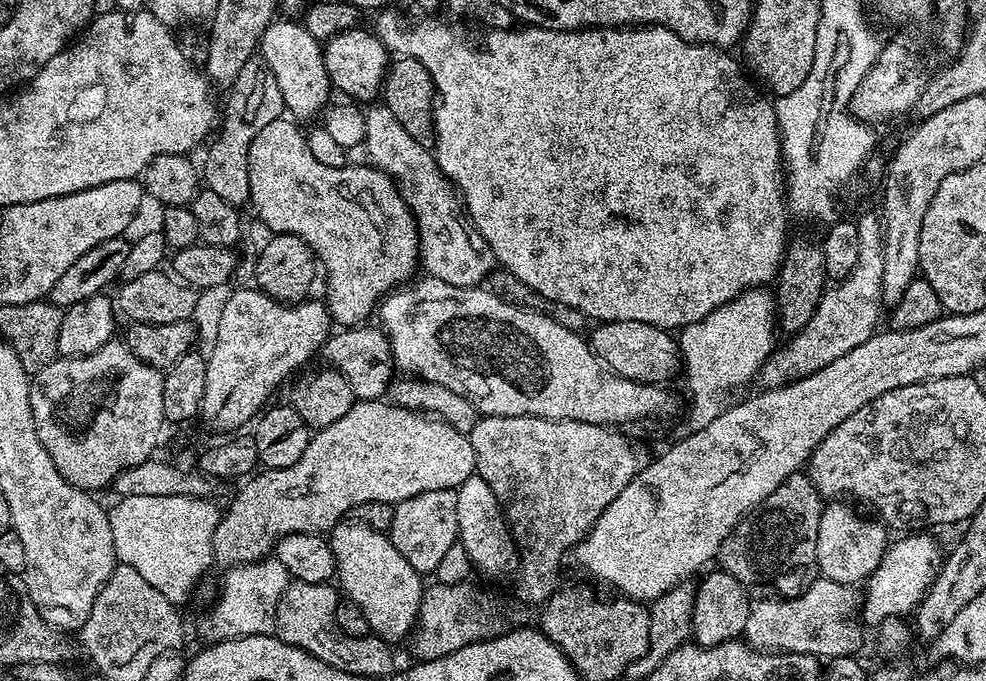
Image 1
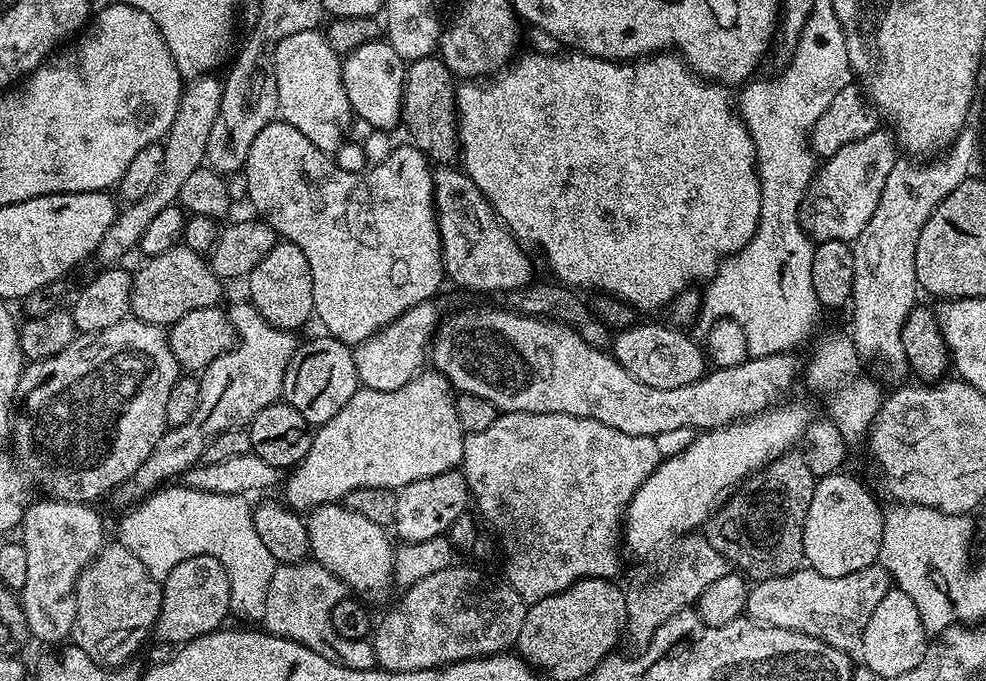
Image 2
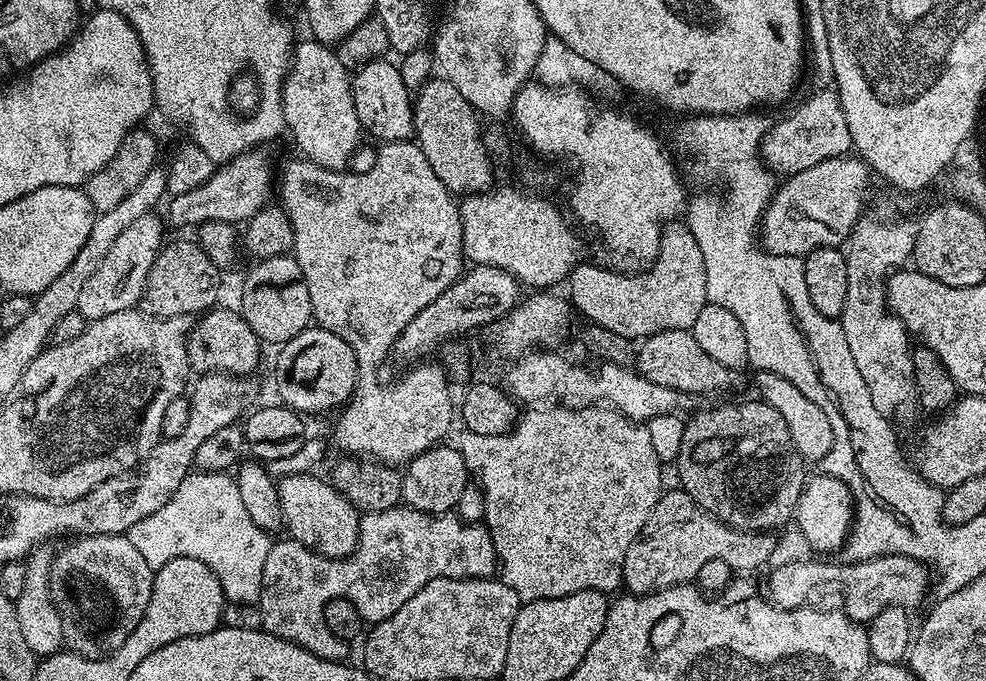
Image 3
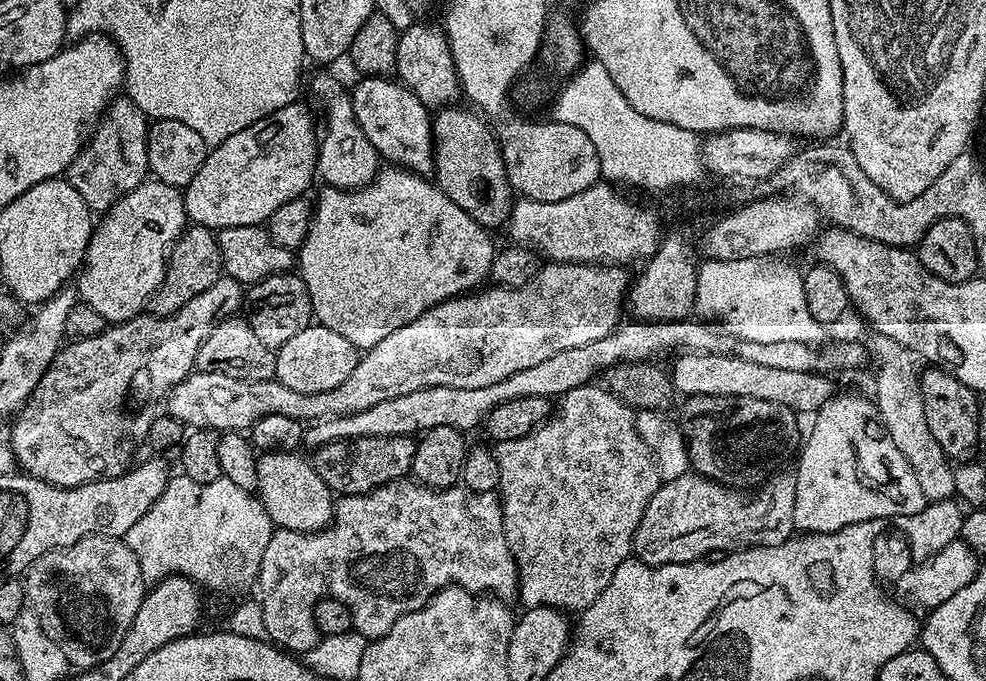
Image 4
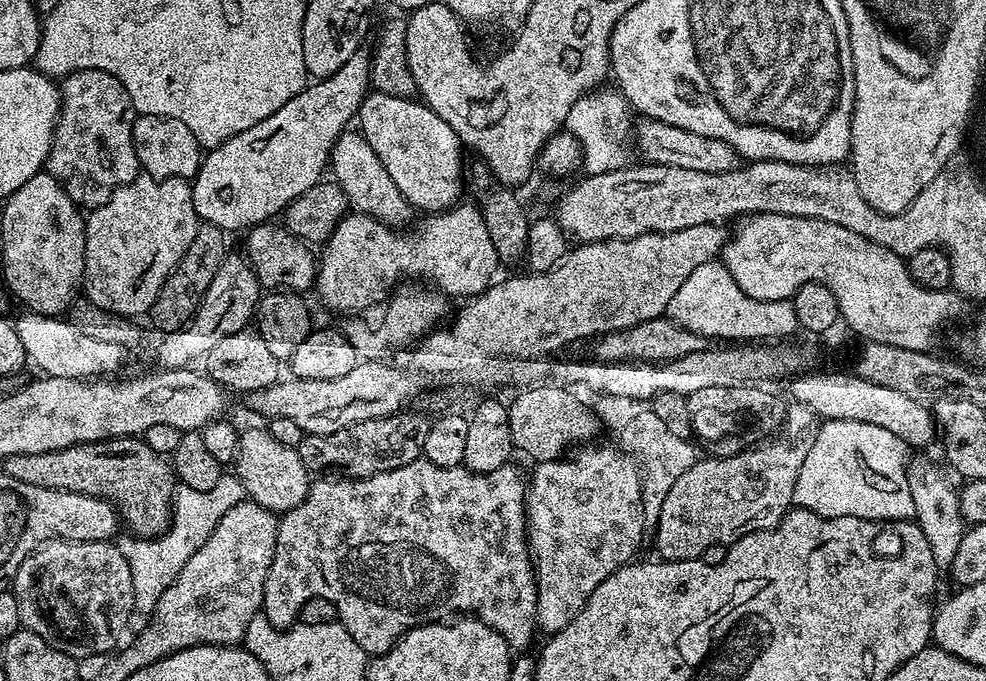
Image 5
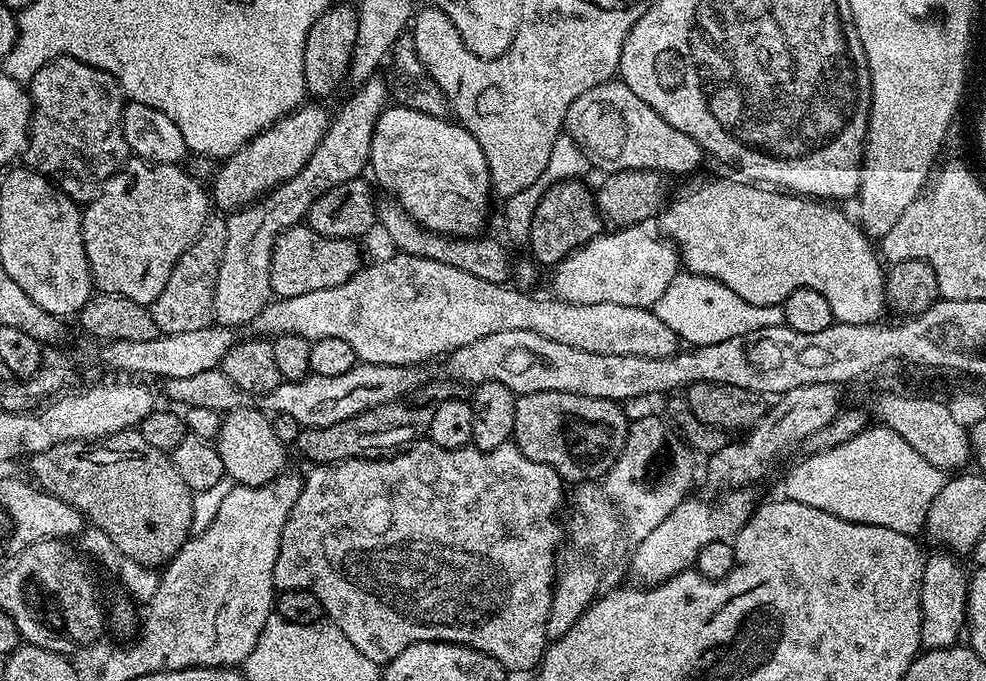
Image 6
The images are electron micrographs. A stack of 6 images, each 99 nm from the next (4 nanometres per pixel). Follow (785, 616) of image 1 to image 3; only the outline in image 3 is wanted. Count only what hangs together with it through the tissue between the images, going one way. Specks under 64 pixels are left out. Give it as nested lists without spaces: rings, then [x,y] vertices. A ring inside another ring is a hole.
[[[885,555],[874,557],[873,560],[868,561],[860,561],[857,564],[852,565],[844,565],[839,562],[832,562],[832,564],[827,564],[827,559],[818,558],[822,560],[792,560],[789,564],[780,564],[776,569],[773,570],[772,573],[768,576],[768,592],[766,591],[766,596],[771,603],[775,604],[778,608],[803,608],[805,606],[811,605],[813,603],[812,600],[815,596],[840,596],[840,604],[839,607],[842,609],[845,616],[849,616],[851,620],[855,620],[857,622],[871,622],[875,619],[876,615],[884,608],[888,607],[900,607],[907,610],[912,610],[915,604],[920,604],[924,600],[924,595],[928,592],[928,572],[929,569],[925,567],[923,563],[920,563],[917,560],[912,560],[910,557],[906,556],[898,556],[898,555]]]

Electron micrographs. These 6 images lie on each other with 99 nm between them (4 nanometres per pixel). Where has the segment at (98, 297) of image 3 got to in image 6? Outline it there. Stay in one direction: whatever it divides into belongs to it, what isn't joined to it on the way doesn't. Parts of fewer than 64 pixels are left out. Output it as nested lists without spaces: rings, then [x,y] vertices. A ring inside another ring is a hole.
[[[139,158],[129,159],[83,209],[80,217],[82,242],[92,271],[92,283],[101,293],[132,299],[145,306],[151,306],[158,294],[162,294],[170,270],[174,270],[186,246],[194,242],[204,223],[210,219],[210,196],[205,185],[203,188],[197,177],[182,169],[174,164],[150,164]]]

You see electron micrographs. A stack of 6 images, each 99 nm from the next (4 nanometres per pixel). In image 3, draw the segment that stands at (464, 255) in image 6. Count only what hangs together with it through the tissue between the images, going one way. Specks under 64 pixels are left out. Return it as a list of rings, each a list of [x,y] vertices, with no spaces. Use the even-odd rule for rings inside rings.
[[[307,38],[308,40],[300,43],[300,41],[295,45],[293,49],[293,57],[289,63],[288,73],[284,79],[284,86],[281,92],[281,100],[283,102],[283,114],[285,127],[292,132],[294,140],[297,146],[300,148],[299,152],[305,159],[312,160],[316,165],[322,166],[324,169],[334,169],[336,171],[343,171],[349,167],[348,162],[351,160],[352,156],[355,154],[359,144],[360,136],[363,137],[364,131],[361,123],[358,122],[358,112],[354,107],[354,98],[352,90],[352,82],[350,77],[349,69],[347,65],[342,63],[335,49],[332,49],[329,45],[323,44],[314,38]]]

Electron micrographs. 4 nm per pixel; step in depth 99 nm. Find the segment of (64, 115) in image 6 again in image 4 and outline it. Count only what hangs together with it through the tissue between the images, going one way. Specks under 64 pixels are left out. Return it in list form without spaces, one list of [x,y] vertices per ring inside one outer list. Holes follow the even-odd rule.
[[[117,95],[104,109],[104,115],[99,117],[90,139],[80,149],[66,173],[68,184],[74,186],[78,194],[82,194],[82,202],[86,202],[86,206],[94,214],[107,212],[123,196],[130,194],[130,190],[149,179],[149,127],[149,117],[138,110],[138,106],[134,106],[127,95]]]

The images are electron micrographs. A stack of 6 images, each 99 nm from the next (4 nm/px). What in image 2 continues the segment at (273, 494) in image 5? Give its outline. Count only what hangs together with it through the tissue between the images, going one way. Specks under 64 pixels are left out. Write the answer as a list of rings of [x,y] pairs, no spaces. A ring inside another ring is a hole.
[[[343,503],[317,504],[307,513],[308,549],[313,561],[321,564],[330,574],[334,574],[345,586],[355,593],[368,596],[380,596],[388,587],[394,584],[394,544],[388,541],[386,528],[376,525],[370,519],[363,517],[352,509],[345,507]]]

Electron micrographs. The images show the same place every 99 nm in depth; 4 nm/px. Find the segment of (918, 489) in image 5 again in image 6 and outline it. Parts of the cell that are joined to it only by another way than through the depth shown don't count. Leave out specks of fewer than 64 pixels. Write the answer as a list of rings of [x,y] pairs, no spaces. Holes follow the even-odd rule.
[[[936,550],[924,562],[922,574],[922,630],[920,642],[925,649],[951,648],[961,639],[966,628],[966,613],[968,611],[968,581],[969,573],[959,564],[957,557],[947,550]]]

